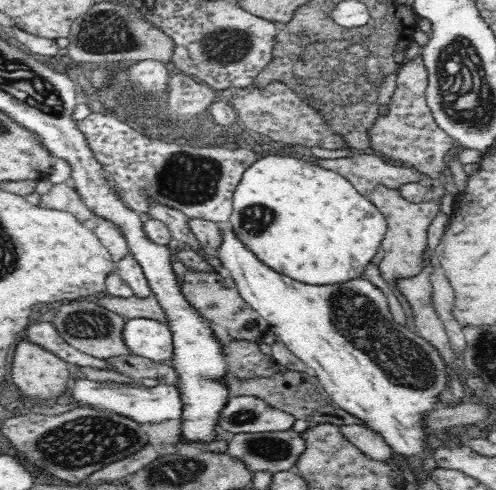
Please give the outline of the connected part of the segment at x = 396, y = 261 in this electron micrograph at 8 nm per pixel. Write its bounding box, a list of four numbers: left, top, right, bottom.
[366,184,444,282]

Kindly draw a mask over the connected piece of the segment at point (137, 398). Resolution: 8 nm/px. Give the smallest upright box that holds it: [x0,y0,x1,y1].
[74,376,188,424]

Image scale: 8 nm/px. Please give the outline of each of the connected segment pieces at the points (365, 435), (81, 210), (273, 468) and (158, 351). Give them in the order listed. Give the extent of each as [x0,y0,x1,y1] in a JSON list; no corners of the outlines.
[[336,424,392,460],[40,182,94,222],[228,430,308,472],[124,318,176,364]]

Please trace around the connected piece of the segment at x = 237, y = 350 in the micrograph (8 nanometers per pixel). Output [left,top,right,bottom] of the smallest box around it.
[228,340,284,376]

